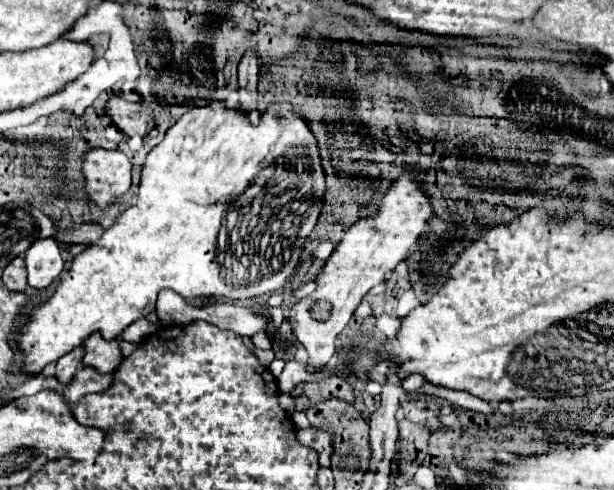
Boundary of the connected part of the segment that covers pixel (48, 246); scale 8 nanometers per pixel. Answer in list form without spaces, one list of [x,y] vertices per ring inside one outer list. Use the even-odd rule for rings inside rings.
[[[40,239],[32,243],[26,251],[26,267],[28,285],[34,289],[46,289],[64,269],[58,243],[54,239]]]

